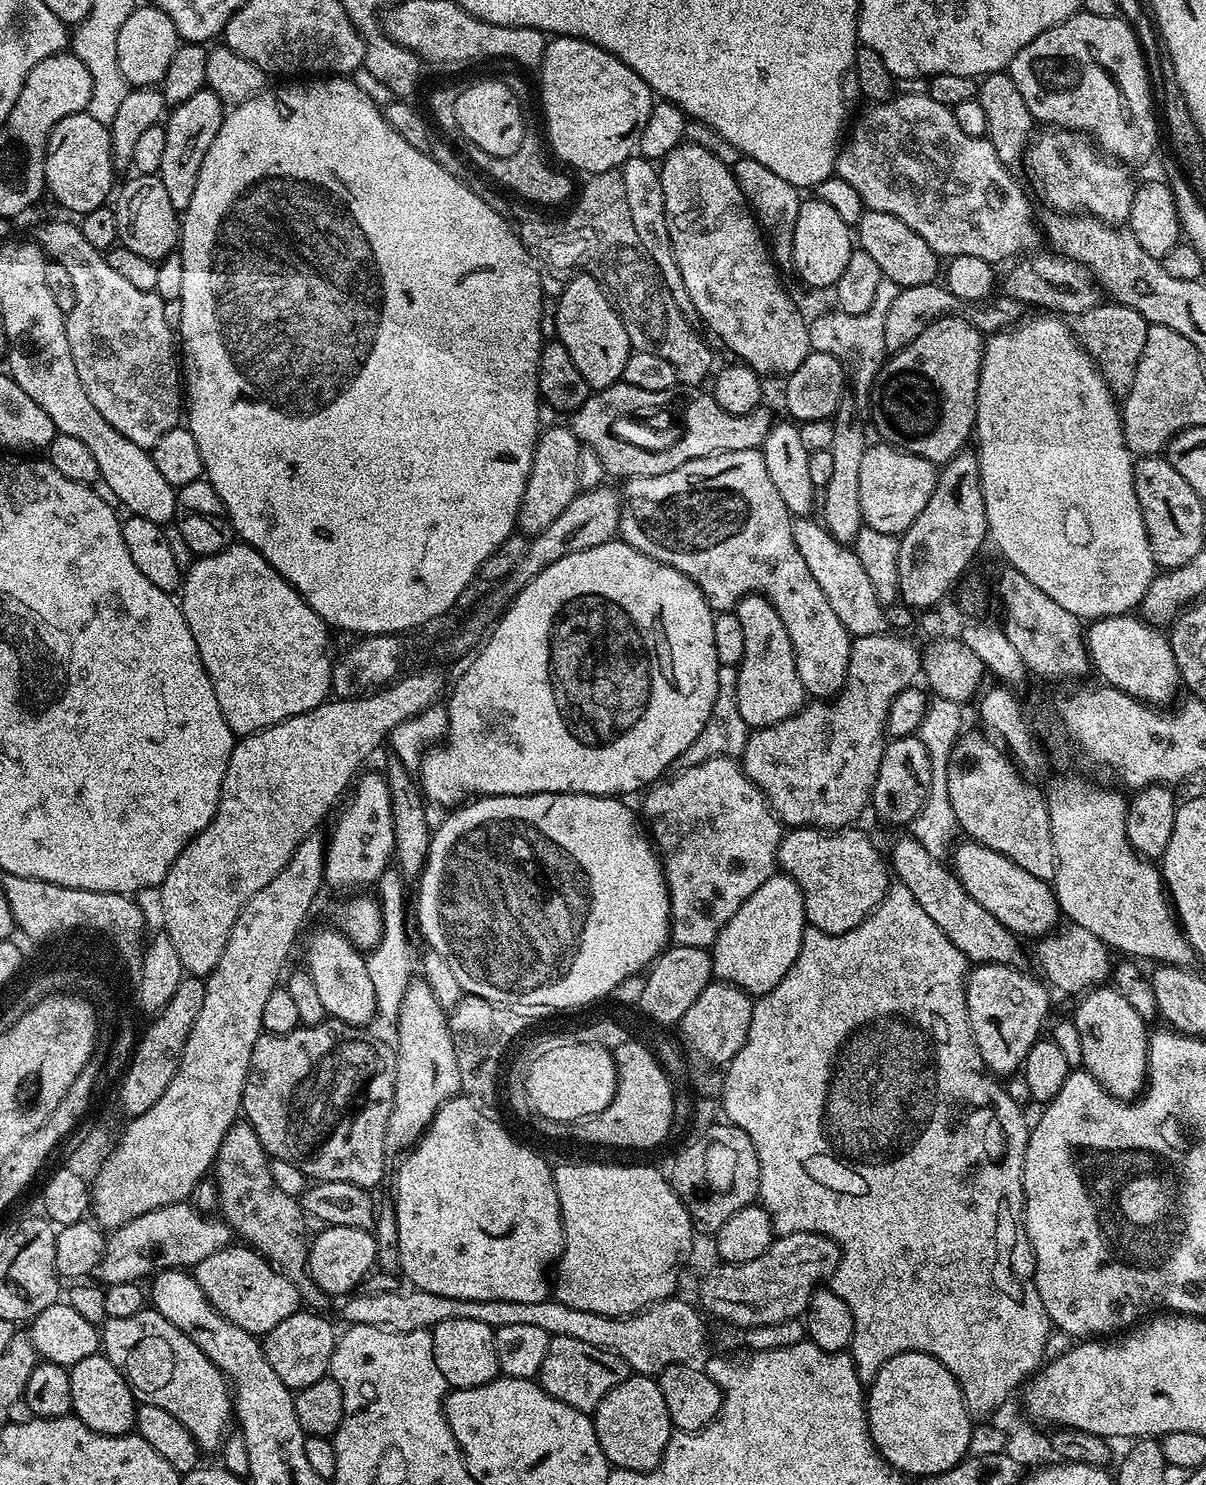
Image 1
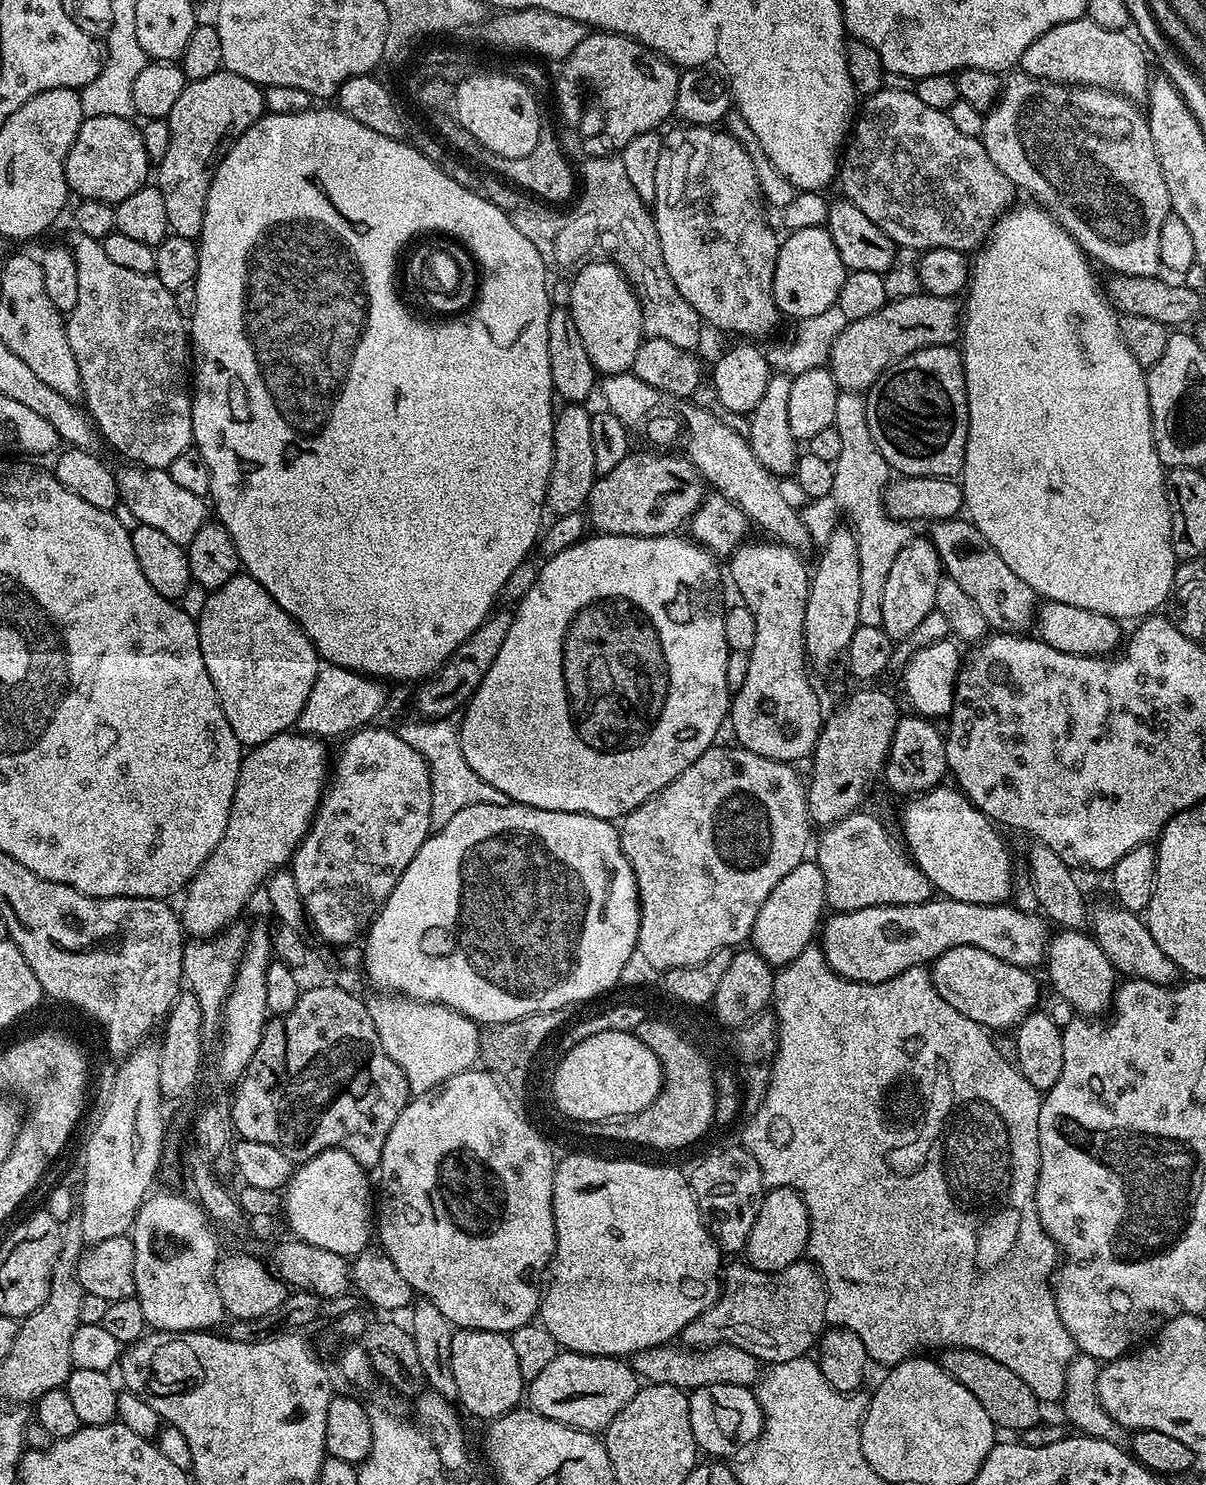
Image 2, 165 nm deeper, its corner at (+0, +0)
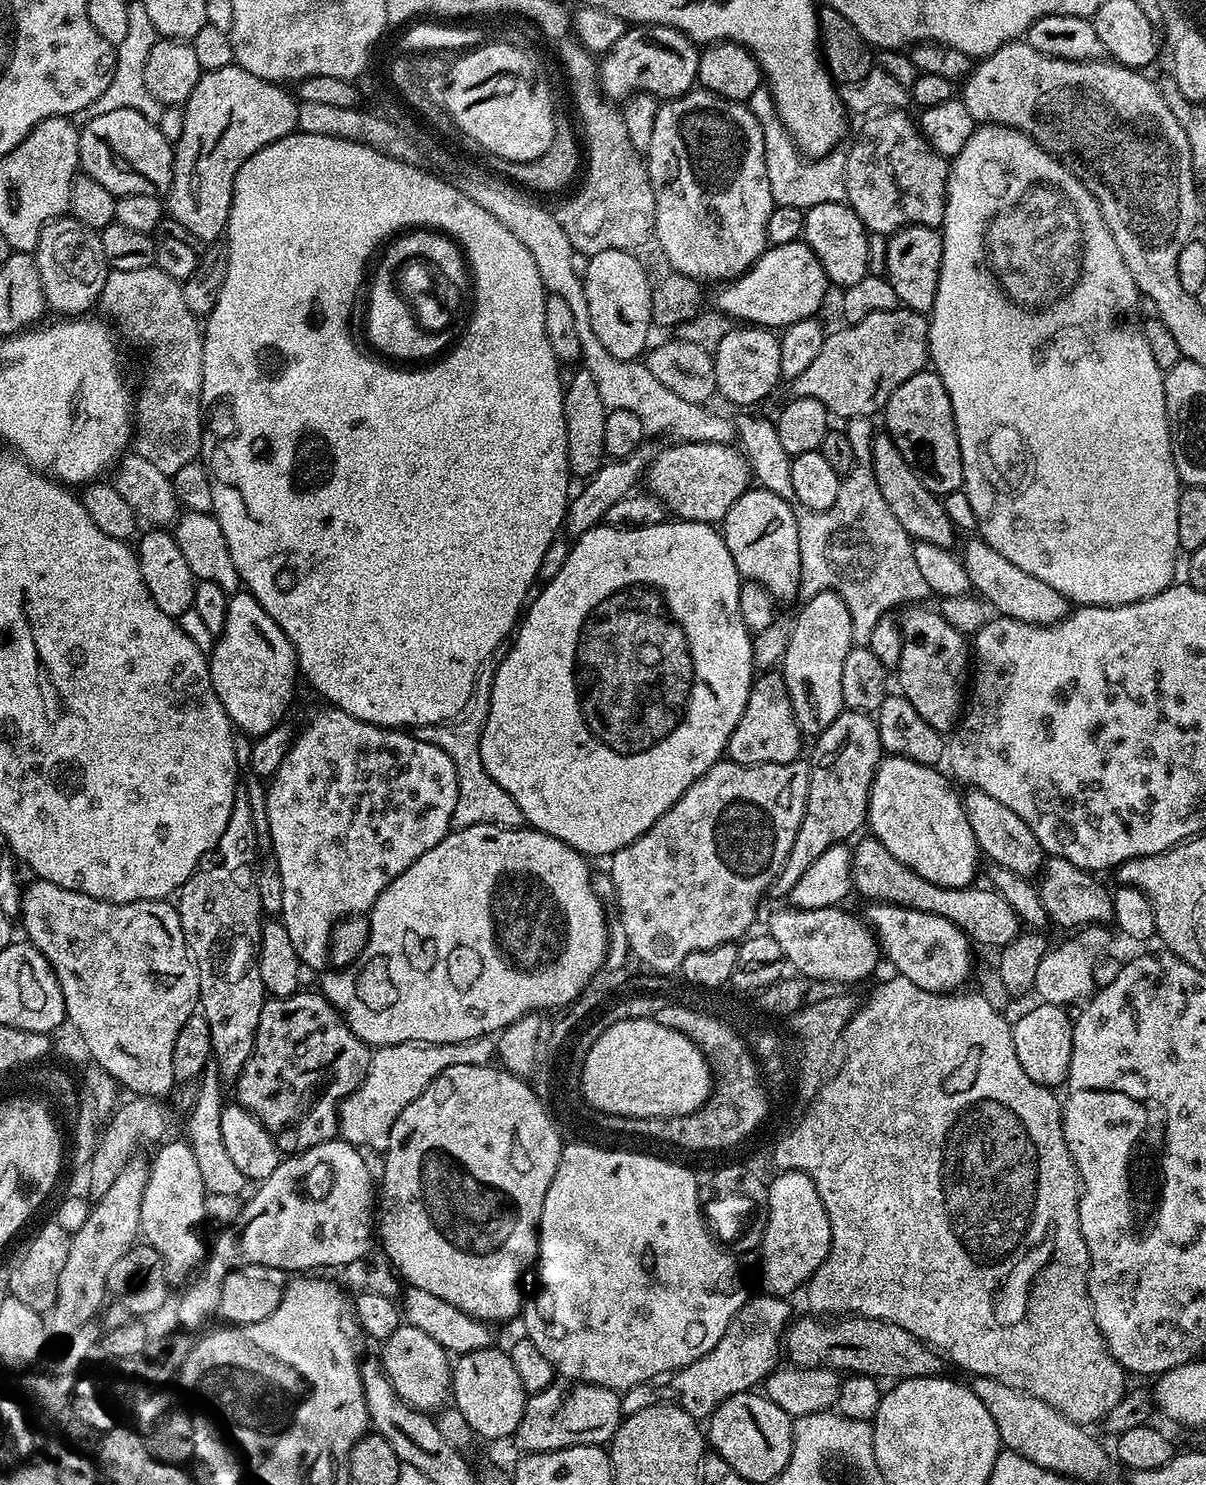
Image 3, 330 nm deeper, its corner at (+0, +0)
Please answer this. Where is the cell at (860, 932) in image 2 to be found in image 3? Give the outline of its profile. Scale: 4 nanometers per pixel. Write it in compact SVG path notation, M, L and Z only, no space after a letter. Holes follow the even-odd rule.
M785 906L780 908L772 917L768 920L768 928L766 928L767 935L774 938L774 942L778 942L778 946L782 946L782 954L784 955L785 961L789 965L792 964L797 973L801 976L809 976L811 980L834 980L842 986L848 986L854 980L864 980L872 971L876 968L876 963L881 963L882 953L879 944L876 943L876 933L872 931L871 927L859 915L856 916L852 912L843 912L843 907L837 906L835 908L793 908L791 906Z

